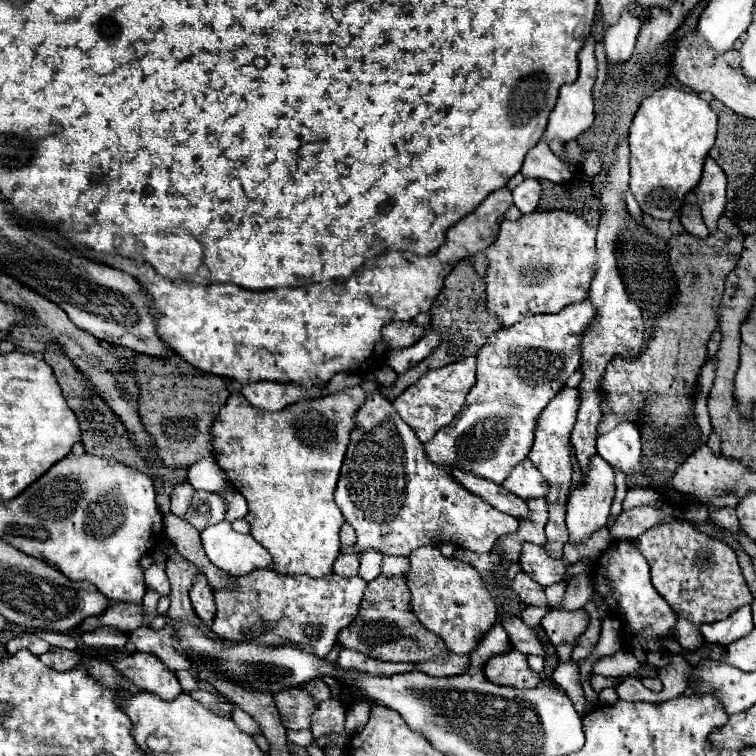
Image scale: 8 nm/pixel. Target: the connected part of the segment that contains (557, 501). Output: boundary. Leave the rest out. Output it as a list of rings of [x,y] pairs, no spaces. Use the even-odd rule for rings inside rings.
[[[564,386],[558,396],[554,400],[550,400],[550,404],[544,408],[542,416],[538,418],[538,424],[534,428],[534,446],[528,454],[528,458],[534,462],[534,466],[542,472],[542,476],[548,480],[548,522],[546,522],[546,552],[552,558],[562,558],[562,546],[568,542],[568,528],[564,522],[564,514],[566,514],[566,500],[572,488],[572,446],[570,446],[570,432],[574,428],[576,422],[576,412],[578,412],[578,390],[576,388],[568,388]]]

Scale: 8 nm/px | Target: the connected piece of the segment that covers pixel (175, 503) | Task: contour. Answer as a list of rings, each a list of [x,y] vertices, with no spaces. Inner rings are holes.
[[[188,482],[176,484],[174,492],[170,496],[172,498],[172,514],[176,514],[176,516],[183,519],[190,502],[192,502],[192,494],[194,494],[194,488]]]

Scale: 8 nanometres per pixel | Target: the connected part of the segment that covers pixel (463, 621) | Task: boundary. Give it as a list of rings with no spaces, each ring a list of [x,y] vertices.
[[[422,546],[410,554],[410,572],[406,574],[406,580],[412,592],[412,612],[428,630],[436,632],[454,654],[470,654],[482,636],[496,624],[496,606],[488,588],[482,584],[482,578],[470,568],[470,564],[442,556],[436,546]]]

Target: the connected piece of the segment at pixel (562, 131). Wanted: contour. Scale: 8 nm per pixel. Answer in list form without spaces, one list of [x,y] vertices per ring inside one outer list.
[[[590,34],[582,46],[582,50],[578,52],[578,60],[580,60],[580,74],[578,80],[572,84],[566,84],[560,88],[560,96],[556,102],[556,108],[550,114],[548,120],[548,128],[546,128],[546,142],[550,142],[552,138],[560,138],[562,142],[568,142],[572,138],[578,138],[584,130],[588,130],[594,122],[594,98],[592,98],[592,86],[596,82],[596,58],[594,58],[594,36]]]

